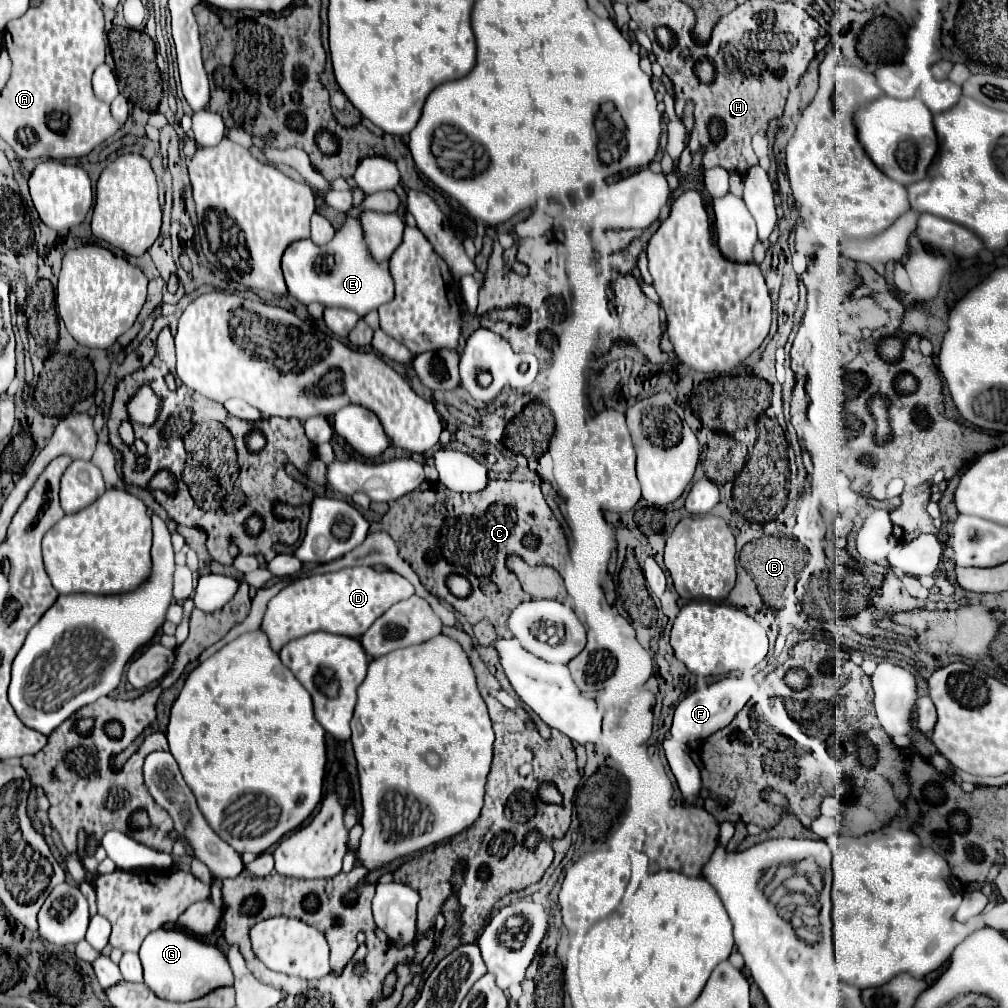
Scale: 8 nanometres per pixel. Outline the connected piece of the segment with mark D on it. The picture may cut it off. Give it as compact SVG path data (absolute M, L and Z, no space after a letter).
M369 566L343 568L339 572L317 574L313 578L301 580L299 584L291 584L291 588L279 592L267 606L261 626L263 632L267 632L271 648L275 652L279 652L281 646L289 640L301 638L315 630L359 638L385 610L413 594L415 590L411 582L391 570L379 572Z

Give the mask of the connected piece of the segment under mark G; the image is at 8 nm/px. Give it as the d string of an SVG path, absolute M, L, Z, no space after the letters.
M161 928L151 932L139 950L139 958L145 972L145 984L155 992L155 996L169 1002L191 1002L217 988L233 986L233 972L227 956L215 944L199 942L179 930Z

